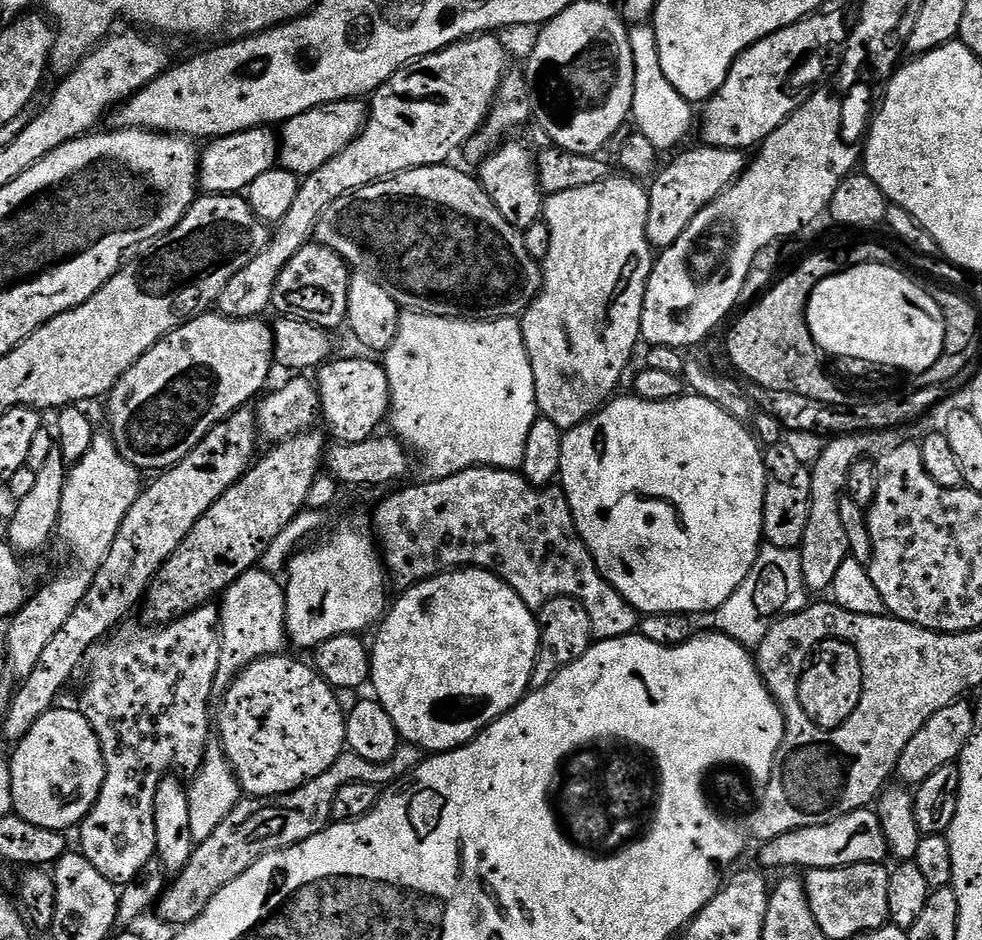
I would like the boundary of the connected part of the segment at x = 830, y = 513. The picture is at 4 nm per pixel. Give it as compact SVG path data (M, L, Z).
M868 434L837 436L829 439L820 452L816 464L811 465L810 482L810 522L806 522L806 534L799 546L802 562L802 578L809 593L824 592L836 580L836 575L844 568L844 560L849 559L846 530L842 527L840 497L846 492L846 478L850 466L867 457L872 448L873 437Z

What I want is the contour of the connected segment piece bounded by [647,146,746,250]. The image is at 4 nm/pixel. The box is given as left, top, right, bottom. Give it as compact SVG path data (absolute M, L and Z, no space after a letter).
M699 146L693 152L681 151L668 165L661 167L651 181L648 193L648 243L653 249L669 248L690 226L690 222L712 200L740 177L746 167L746 156L735 148Z

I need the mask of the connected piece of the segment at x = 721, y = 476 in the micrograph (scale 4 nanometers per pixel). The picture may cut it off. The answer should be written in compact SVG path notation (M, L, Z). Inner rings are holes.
M620 394L609 400L596 415L583 424L564 432L559 487L564 489L566 498L570 502L572 517L576 520L578 534L590 550L600 575L610 586L614 586L614 590L618 590L618 594L622 594L622 598L626 598L626 602L630 602L630 606L636 609L637 613L644 616L671 612L715 613L717 608L721 608L731 598L734 590L742 586L746 574L750 574L764 540L762 514L768 475L762 447L760 448L759 442L748 433L748 426L745 421L734 419L726 410L722 410L722 406L718 406L713 400L707 400L705 396L684 394L674 400L650 402L641 400L635 394L629 396Z

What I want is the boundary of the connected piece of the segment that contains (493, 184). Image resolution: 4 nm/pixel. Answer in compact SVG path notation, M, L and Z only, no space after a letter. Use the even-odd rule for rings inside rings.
M512 143L501 144L487 160L479 165L478 179L480 185L486 190L490 202L498 206L498 214L502 214L502 218L506 218L510 226L523 230L541 219L546 196L536 174L534 152L524 144Z

